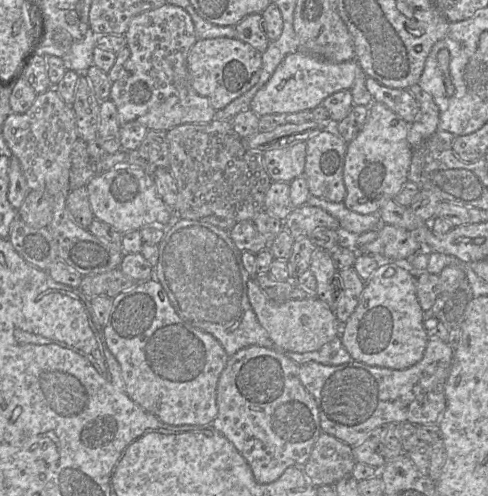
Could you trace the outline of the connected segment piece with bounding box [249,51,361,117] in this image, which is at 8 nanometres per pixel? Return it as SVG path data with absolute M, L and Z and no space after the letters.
M308 52L290 53L280 62L267 83L255 94L249 110L260 117L267 114L310 110L321 105L331 94L350 90L359 69L361 68L355 60L336 63Z

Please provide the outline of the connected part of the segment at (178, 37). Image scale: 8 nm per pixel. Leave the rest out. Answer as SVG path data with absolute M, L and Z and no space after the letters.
M172 4L135 16L124 34L130 56L123 65L121 76L112 83L109 99L115 104L120 121L135 121L149 130L168 131L182 124L208 123L215 120L216 110L208 99L199 95L191 86L187 69L187 56L198 40L190 14Z

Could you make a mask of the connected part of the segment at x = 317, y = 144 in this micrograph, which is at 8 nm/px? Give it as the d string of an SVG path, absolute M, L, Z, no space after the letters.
M336 127L305 141L303 175L310 194L331 202L343 202L346 188L343 170L347 143L338 136Z

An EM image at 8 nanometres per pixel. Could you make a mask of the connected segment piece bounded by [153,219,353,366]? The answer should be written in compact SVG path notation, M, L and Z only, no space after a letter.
M176 220L167 226L157 248L153 276L166 292L172 307L181 319L216 338L227 355L257 345L279 351L298 364L316 362L337 366L353 361L339 336L312 352L296 353L275 346L251 307L247 285L253 276L244 267L243 251L237 248L228 230L203 220Z

